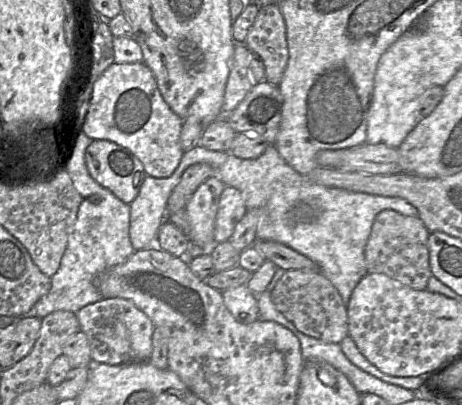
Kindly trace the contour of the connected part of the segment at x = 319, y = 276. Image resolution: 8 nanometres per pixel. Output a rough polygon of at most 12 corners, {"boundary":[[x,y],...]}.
{"boundary":[[286,270],[276,309],[302,333],[338,343],[348,311],[319,271]]}

